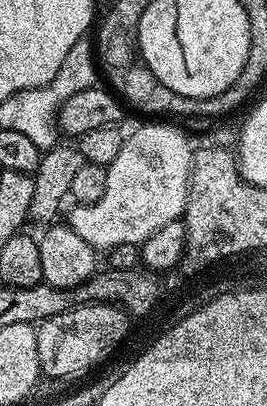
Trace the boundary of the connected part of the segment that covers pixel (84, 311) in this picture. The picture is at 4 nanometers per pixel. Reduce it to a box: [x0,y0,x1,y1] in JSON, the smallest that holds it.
[36,302,129,379]

